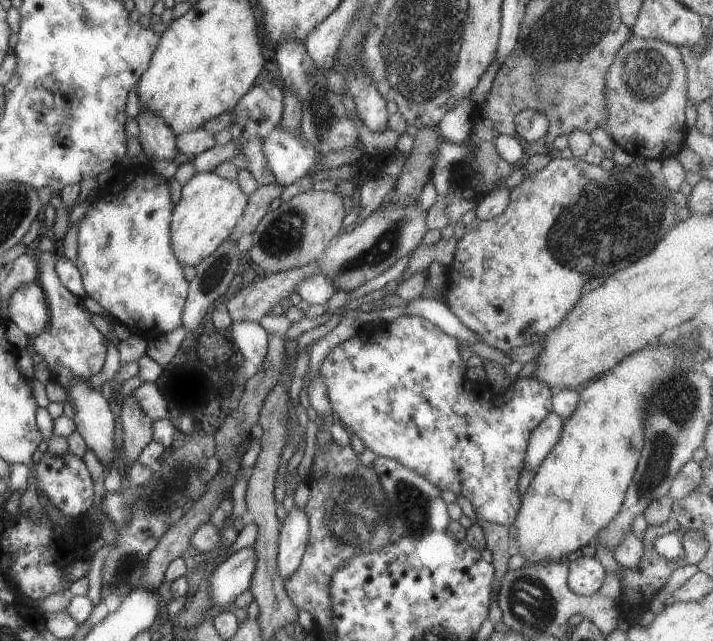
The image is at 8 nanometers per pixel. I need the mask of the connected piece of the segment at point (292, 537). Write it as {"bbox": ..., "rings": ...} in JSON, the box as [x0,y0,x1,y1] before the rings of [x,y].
{"bbox":[276,508,308,580],"rings":[[[304,508],[289,510],[280,524],[276,555],[277,576],[287,580],[297,570],[307,541],[308,522]]]}

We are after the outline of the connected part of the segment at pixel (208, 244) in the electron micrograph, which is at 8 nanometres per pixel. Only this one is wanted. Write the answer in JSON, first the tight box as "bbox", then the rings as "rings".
{"bbox":[171,171,248,267],"rings":[[[212,171],[196,172],[183,184],[181,197],[171,214],[171,251],[183,267],[195,267],[229,237],[247,200],[248,196],[241,191],[236,179],[225,180]]]}

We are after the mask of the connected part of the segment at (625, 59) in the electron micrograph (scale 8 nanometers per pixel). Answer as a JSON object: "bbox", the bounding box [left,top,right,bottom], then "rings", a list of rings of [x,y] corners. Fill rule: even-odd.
{"bbox":[603,33,688,162],"rings":[[[631,33],[627,41],[617,48],[613,62],[605,74],[604,98],[607,118],[603,130],[633,158],[642,154],[645,155],[645,161],[655,159],[663,162],[671,156],[676,156],[683,149],[687,130],[684,116],[688,104],[685,76],[685,66],[681,62],[677,47],[658,39],[638,38]]]}

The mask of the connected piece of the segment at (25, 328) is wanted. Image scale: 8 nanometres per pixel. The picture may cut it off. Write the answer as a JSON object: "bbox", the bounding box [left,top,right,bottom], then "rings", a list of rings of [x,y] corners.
{"bbox":[7,280,48,338],"rings":[[[37,280],[26,282],[13,290],[9,297],[7,310],[9,319],[29,338],[47,328],[48,308],[42,288]]]}

